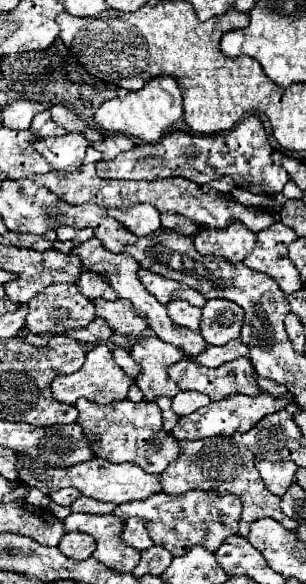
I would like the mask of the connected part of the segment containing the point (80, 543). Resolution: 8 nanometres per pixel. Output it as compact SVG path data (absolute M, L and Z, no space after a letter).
M69 532L59 542L59 550L71 560L87 560L95 550L95 540L83 532Z

